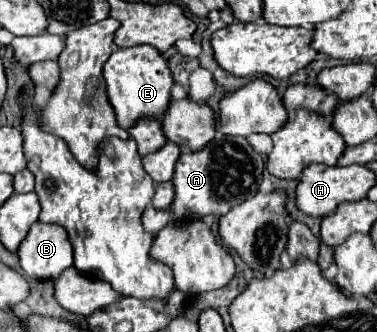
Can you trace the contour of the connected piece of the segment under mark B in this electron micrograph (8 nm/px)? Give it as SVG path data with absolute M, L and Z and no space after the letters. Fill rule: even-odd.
M32 224L28 236L18 248L20 266L30 278L56 280L72 266L72 244L68 232L58 224Z

